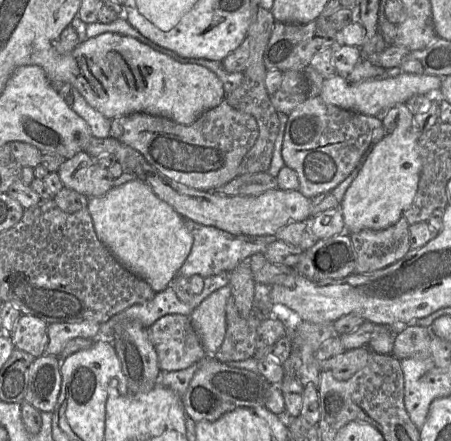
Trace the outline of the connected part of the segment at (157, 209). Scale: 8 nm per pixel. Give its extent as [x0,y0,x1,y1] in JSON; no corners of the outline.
[87,178,193,293]

